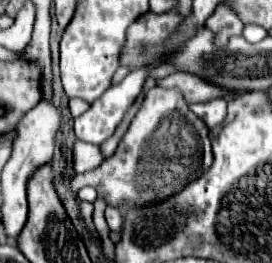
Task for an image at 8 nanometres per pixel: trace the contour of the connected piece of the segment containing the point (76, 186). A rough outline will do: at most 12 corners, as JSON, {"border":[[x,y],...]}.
{"border":[[154,87],[116,153],[74,175],[116,207],[162,201],[212,165],[208,127]]}

